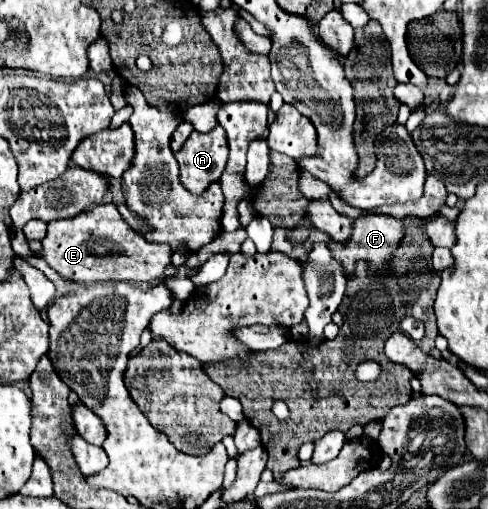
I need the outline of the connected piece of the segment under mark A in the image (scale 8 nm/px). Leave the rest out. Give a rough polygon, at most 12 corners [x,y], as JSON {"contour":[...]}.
{"contour":[[225,130],[193,132],[175,154],[181,184],[203,194],[227,162]]}

